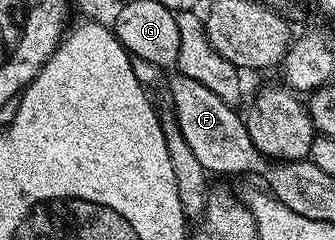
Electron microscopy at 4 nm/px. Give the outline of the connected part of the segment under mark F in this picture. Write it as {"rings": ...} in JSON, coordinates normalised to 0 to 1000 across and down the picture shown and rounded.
{"rings":[[[534,300],[507,313],[513,317],[501,367],[510,379],[516,425],[510,438],[528,483],[528,513],[537,517],[561,617],[573,621],[585,667],[597,671],[618,721],[630,729],[728,725],[752,713],[764,725],[785,721],[797,671],[752,600],[725,479],[588,333]]]}

